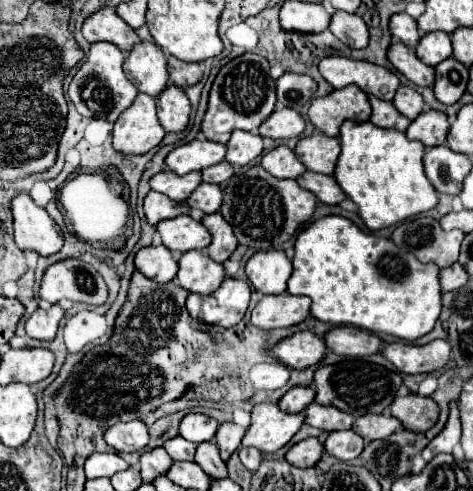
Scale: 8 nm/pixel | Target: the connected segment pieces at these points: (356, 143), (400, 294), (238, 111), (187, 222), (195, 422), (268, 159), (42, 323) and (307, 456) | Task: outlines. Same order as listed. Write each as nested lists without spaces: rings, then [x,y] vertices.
[[[343,122],[341,156],[335,168],[335,180],[343,192],[359,206],[359,216],[369,230],[389,228],[405,218],[417,216],[437,206],[439,194],[423,172],[425,146],[407,140],[397,130],[383,130],[371,122]]]
[[[325,216],[309,224],[295,242],[293,274],[287,282],[289,294],[309,296],[313,300],[311,314],[331,326],[355,326],[377,334],[391,334],[403,340],[417,340],[433,330],[441,314],[439,268],[421,264],[413,254],[397,248],[391,240],[363,232],[343,216]]]
[[[243,54],[219,70],[209,94],[209,108],[203,118],[201,132],[207,140],[227,144],[231,132],[237,128],[255,132],[275,110],[275,104],[275,80],[269,74],[269,62],[259,54]]]
[[[177,216],[163,220],[157,224],[157,232],[161,234],[163,244],[177,254],[189,250],[203,250],[211,242],[209,230],[191,216]]]
[[[187,414],[179,426],[181,436],[193,444],[213,440],[217,428],[219,428],[219,422],[203,414]]]
[[[279,146],[263,156],[261,166],[271,172],[275,178],[297,178],[301,172],[305,172],[305,166],[297,160],[293,150],[287,146]]]
[[[53,304],[49,310],[35,310],[33,316],[27,320],[25,324],[25,330],[31,338],[35,340],[45,340],[45,342],[51,342],[57,334],[57,328],[59,328],[59,322],[63,318],[63,308],[59,304]]]
[[[305,438],[305,440],[297,442],[295,446],[291,446],[291,450],[285,454],[285,460],[297,468],[311,468],[321,460],[323,452],[325,452],[325,448],[323,448],[321,440]]]

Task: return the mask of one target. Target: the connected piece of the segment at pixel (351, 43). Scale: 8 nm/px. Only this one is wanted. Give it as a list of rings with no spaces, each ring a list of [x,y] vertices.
[[[335,12],[329,30],[349,48],[365,48],[369,44],[369,30],[361,16],[347,14],[347,12]]]

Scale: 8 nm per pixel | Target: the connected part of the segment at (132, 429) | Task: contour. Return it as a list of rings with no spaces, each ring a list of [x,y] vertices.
[[[141,420],[115,424],[105,432],[105,442],[117,452],[137,452],[149,444],[149,432]]]

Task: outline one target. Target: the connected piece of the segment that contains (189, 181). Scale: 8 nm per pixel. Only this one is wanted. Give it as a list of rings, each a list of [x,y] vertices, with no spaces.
[[[165,170],[165,172],[159,172],[151,178],[151,188],[155,192],[169,196],[171,200],[185,202],[201,182],[203,182],[201,172],[189,172],[185,176],[179,176],[179,174]]]

